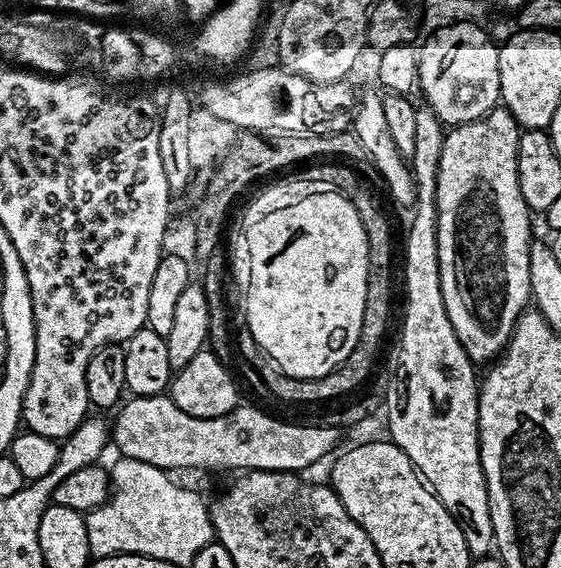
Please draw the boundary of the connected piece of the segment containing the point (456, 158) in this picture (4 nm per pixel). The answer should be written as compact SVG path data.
M506 108L490 110L484 118L466 122L446 131L441 150L441 164L437 168L437 256L439 257L439 275L441 276L441 296L445 300L445 312L449 316L449 324L453 324L453 332L457 332L457 340L461 340L465 352L476 364L487 361L490 363L502 355L507 348L507 343L511 341L511 334L519 323L519 317L524 310L528 309L531 302L529 248L533 241L533 235L531 235L533 214L528 210L525 200L521 196L521 184L517 172L520 133L519 121Z

